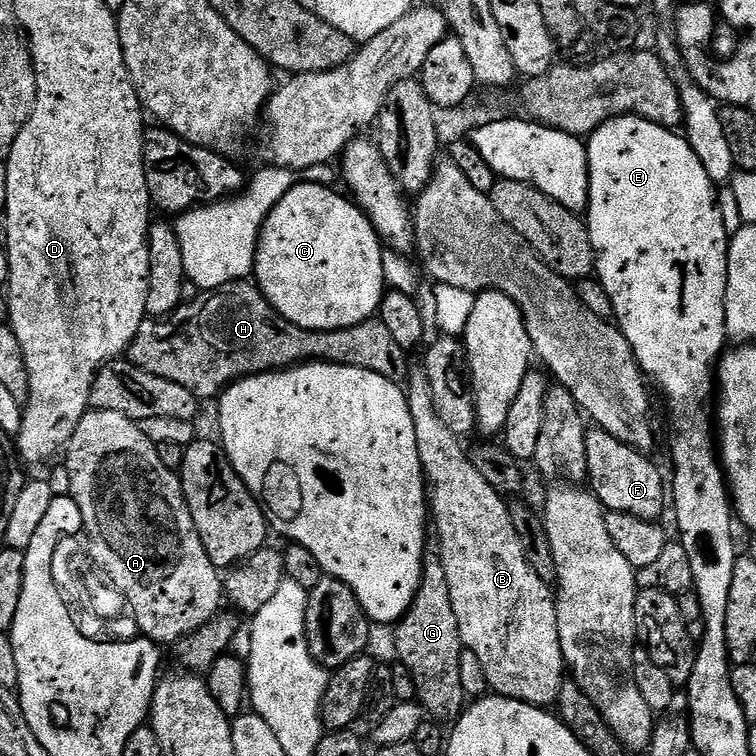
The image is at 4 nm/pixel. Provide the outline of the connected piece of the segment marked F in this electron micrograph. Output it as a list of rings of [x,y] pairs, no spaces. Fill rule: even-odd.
[[[592,430],[586,438],[587,483],[605,509],[659,521],[662,514],[662,481],[654,462],[645,453],[623,444],[609,432]]]

